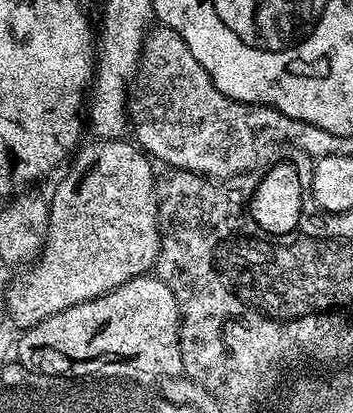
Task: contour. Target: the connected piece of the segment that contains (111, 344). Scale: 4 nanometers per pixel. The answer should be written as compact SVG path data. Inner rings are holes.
M144 275L141 277L134 277L125 283L121 283L121 287L117 287L113 291L102 293L102 295L99 297L94 297L88 301L82 301L76 305L69 306L69 308L65 311L57 311L53 315L49 315L47 317L46 324L41 325L35 329L33 333L29 333L27 337L24 337L22 343L22 357L25 366L30 366L31 369L37 369L37 367L39 367L39 363L37 363L37 357L33 357L33 349L35 349L35 347L43 347L43 345L45 345L45 347L49 345L49 349L63 351L64 356L75 357L75 359L83 359L83 357L95 357L96 369L105 369L105 363L109 363L109 361L113 361L113 359L117 359L117 357L125 357L125 359L127 359L127 357L131 357L131 355L133 355L133 365L129 363L129 369L132 369L131 373L155 373L159 378L159 371L161 371L161 361L167 365L167 369L171 369L171 367L173 367L173 363L175 363L175 359L177 359L177 355L175 355L175 352L179 350L179 307L177 299L174 298L173 291L169 291L169 287L165 287L165 283L160 281L158 276Z

